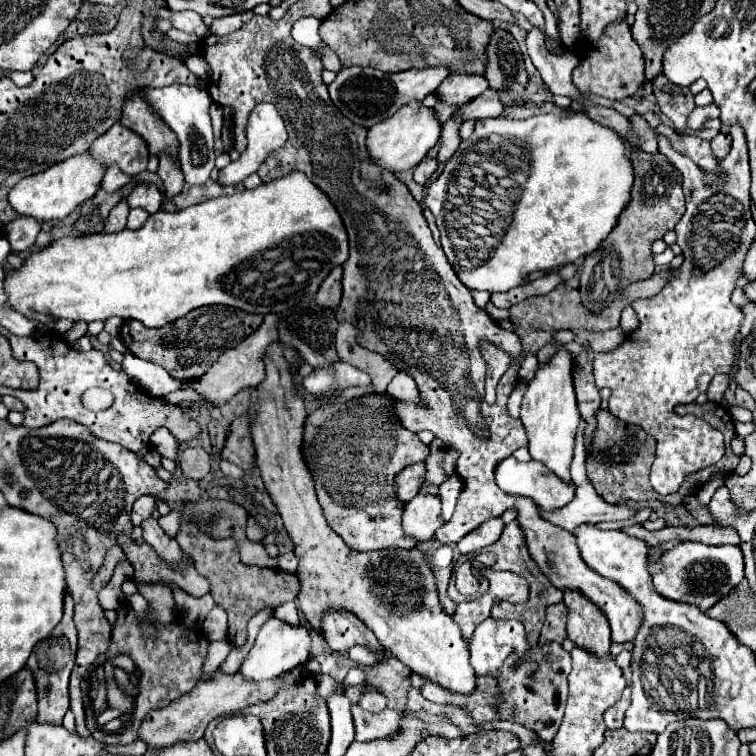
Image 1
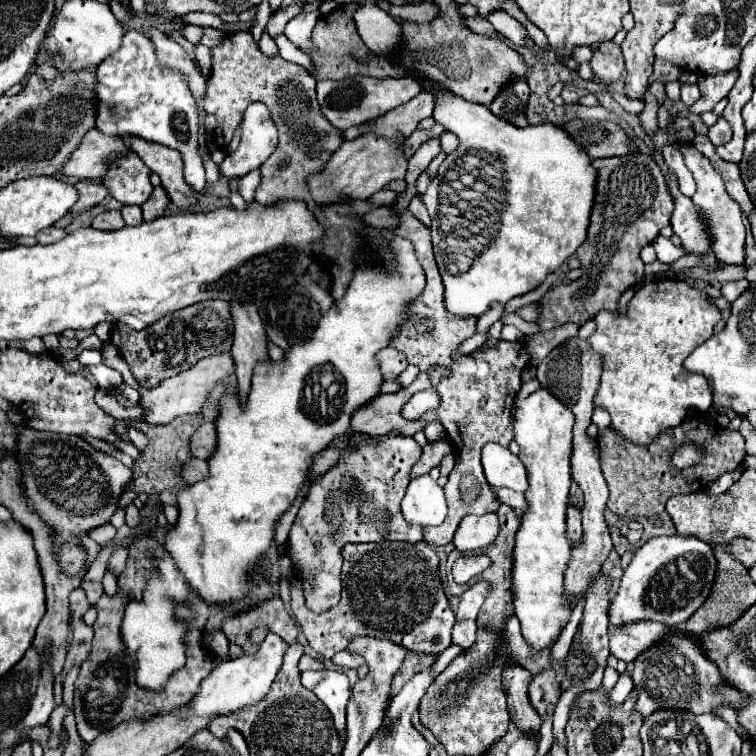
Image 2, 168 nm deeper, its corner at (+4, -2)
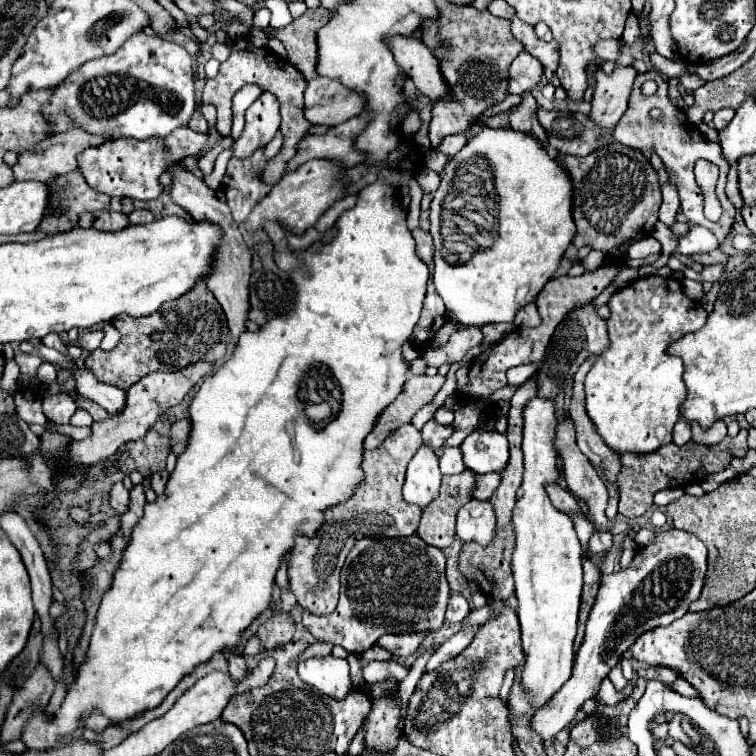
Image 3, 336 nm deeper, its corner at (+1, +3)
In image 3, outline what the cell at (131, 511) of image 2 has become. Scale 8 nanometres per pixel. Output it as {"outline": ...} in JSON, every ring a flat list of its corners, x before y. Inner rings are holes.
{"outline":[[116,483,110,493,110,507,116,509,118,513,126,513,128,505,130,505,130,491,122,483]]}

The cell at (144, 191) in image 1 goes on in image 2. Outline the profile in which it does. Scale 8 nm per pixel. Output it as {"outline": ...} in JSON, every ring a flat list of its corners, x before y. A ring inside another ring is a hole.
{"outline":[[129,152,111,162,107,174,101,180,109,194,121,204,141,206,153,192,149,176,151,170,143,164,143,160,135,152]]}

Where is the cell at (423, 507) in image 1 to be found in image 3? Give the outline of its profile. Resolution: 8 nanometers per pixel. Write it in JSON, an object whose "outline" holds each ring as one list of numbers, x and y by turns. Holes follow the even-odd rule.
{"outline":[[424,443,408,463,404,501,418,505,420,509,426,509,440,495,440,485,442,485,442,473,438,469,438,457]]}

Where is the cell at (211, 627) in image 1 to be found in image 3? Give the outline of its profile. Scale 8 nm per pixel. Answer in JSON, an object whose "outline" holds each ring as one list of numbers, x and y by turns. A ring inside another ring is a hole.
{"outline":[[232,653,228,657,228,669,230,669,232,677,242,679,246,675,246,661,244,661,244,657,240,657,238,653]]}

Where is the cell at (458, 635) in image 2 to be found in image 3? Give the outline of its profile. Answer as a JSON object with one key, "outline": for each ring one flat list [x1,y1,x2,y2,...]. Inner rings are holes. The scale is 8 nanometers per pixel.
{"outline":[[452,593,452,601,448,603,448,611,446,611,446,621,448,623,462,623,468,613,470,613,470,603,466,601,466,597]]}

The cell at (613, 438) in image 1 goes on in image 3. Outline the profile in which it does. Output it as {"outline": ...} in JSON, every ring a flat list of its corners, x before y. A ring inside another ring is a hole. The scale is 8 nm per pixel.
{"outline":[[740,429,736,437,726,437,718,445,700,445,696,441,688,441,686,445,678,447,676,443,668,443,652,453,620,453,622,469,618,473,618,487,620,487,620,505,618,513,626,519,642,517,646,511,654,507,654,495,662,489,670,487,686,487,692,483,702,483,706,475,724,471,734,457,744,457,748,451,746,445,746,429],[712,451,712,459,710,459]]}

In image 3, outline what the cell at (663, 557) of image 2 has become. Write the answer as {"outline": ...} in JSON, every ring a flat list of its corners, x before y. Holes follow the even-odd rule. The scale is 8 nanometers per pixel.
{"outline":[[668,529,660,531,654,543,640,547,628,569,602,577,596,603,586,623,584,645,578,649,574,661,572,677,562,685,560,693,556,693,532,717,532,731,540,735,542,741,554,739,554,735,574,719,582,703,598,693,602,679,620,661,622,653,636,641,638,635,660,625,670,625,688,613,690,603,700,597,706,575,706,559,708,549,696,535,680,529]]}

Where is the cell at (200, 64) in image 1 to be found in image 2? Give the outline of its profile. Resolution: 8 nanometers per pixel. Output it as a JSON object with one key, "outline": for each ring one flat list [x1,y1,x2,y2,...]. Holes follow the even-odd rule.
{"outline":[[197,44,195,46,195,60,197,60,199,68,211,68,211,48]]}

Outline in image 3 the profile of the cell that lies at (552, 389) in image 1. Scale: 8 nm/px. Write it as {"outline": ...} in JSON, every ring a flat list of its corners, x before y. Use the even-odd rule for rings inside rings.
{"outline":[[534,397,524,407,524,481,522,489,524,495,518,499,514,507,514,533,516,545,512,553,512,575,516,583,516,599,518,599,518,619,522,627,522,647,526,655,526,665,522,671,522,683,526,689,526,697,530,703,540,709,568,679,572,673,574,661,574,637,578,625,578,609,580,609,580,595,582,595,582,547,578,543,574,523,566,513,560,513,548,493,546,485,560,481,558,469,558,451,556,451,556,401]]}

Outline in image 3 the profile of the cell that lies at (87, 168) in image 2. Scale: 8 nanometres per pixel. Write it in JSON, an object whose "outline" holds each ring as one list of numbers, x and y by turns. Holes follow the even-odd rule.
{"outline":[[72,127,66,133,56,133,52,135,48,141,42,141,34,151,22,153,18,155,18,163,12,167,14,169,14,177,18,181,26,181,26,179,36,179,36,181,48,181,48,177,56,177,56,175,66,175,78,169,78,155,82,151,86,151,88,147,98,147,102,145,106,139,100,135,92,135,80,127]]}

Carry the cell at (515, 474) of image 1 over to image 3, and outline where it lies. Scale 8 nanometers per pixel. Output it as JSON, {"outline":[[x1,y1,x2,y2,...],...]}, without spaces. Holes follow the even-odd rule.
{"outline":[[476,429,460,445,464,453,464,465,480,475,502,473,510,461,508,437,498,431]]}

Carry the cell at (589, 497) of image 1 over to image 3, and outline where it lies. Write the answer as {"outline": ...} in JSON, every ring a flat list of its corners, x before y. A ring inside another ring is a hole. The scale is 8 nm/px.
{"outline":[[488,473,488,475,478,475,478,485,474,489,474,499,488,501,500,485,500,475,498,473]]}

